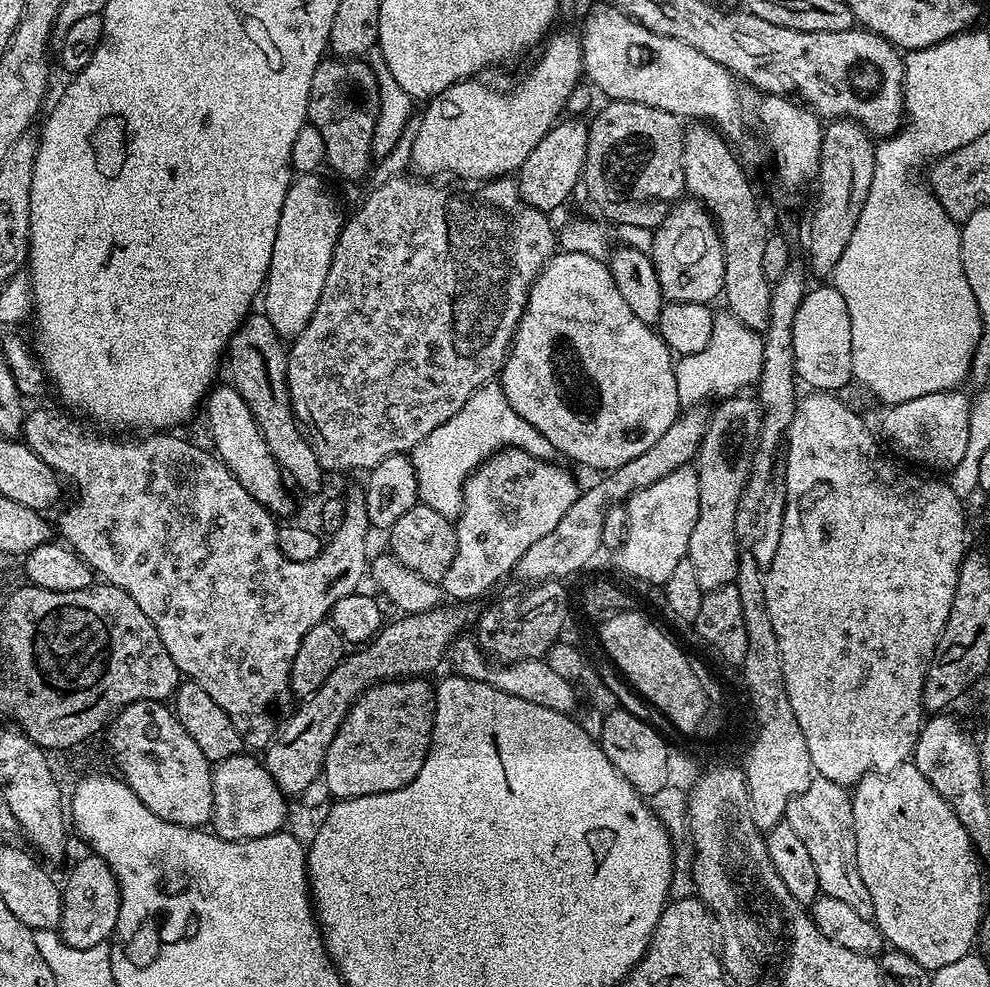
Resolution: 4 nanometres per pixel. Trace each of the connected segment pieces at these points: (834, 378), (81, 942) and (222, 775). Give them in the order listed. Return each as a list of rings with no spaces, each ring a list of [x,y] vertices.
[[[831,286],[805,291],[796,313],[792,315],[792,350],[795,375],[805,380],[812,390],[840,388],[852,376],[852,343],[850,342],[850,314],[846,310],[846,298]]]
[[[97,854],[84,856],[62,884],[62,914],[58,929],[61,939],[72,947],[92,947],[105,943],[116,930],[120,909],[120,883],[107,861]]]
[[[246,756],[223,761],[213,771],[214,806],[212,828],[224,840],[264,837],[283,829],[286,818],[286,796],[280,792],[263,763]]]

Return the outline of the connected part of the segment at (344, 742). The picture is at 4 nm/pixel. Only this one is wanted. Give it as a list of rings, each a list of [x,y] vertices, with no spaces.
[[[424,678],[397,679],[364,692],[325,750],[322,783],[336,800],[402,790],[422,770],[432,744],[434,688]]]

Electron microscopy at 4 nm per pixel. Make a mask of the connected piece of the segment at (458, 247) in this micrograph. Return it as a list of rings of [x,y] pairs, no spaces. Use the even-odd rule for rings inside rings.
[[[497,178],[486,182],[486,190],[480,189],[480,194],[474,194],[478,204],[464,206],[464,204],[456,204],[454,190],[446,186],[444,234],[452,236],[452,256],[454,256],[452,262],[422,260],[422,256],[426,256],[426,254],[430,256],[430,252],[426,252],[426,248],[420,246],[420,240],[408,240],[408,220],[402,220],[402,212],[400,212],[400,218],[382,218],[384,228],[380,228],[380,224],[378,224],[378,230],[368,230],[364,224],[366,220],[360,220],[360,224],[356,226],[354,224],[356,219],[352,215],[343,221],[336,248],[333,250],[329,274],[326,276],[325,285],[322,286],[321,297],[318,298],[317,308],[314,310],[309,324],[291,341],[290,347],[287,349],[286,390],[294,390],[294,398],[290,404],[298,404],[298,410],[294,413],[295,419],[301,425],[309,424],[316,431],[316,437],[312,436],[310,441],[317,461],[325,473],[348,474],[348,466],[355,466],[357,470],[371,470],[375,464],[382,462],[382,458],[386,458],[390,454],[411,453],[412,449],[418,446],[418,442],[422,442],[422,438],[426,438],[426,434],[430,434],[430,430],[438,430],[438,426],[442,426],[447,420],[454,418],[454,414],[458,414],[458,410],[462,410],[462,406],[466,406],[468,399],[480,387],[489,383],[493,378],[499,377],[500,370],[504,366],[504,359],[512,347],[508,332],[515,336],[516,331],[513,330],[512,324],[517,327],[520,325],[516,312],[504,312],[504,300],[508,300],[508,288],[500,288],[500,280],[504,280],[504,272],[508,272],[508,256],[512,256],[512,252],[516,252],[516,256],[524,256],[524,252],[528,252],[528,248],[532,248],[532,252],[536,252],[536,244],[532,244],[532,240],[536,240],[536,236],[528,236],[528,228],[549,228],[553,225],[552,220],[544,224],[544,220],[536,220],[536,216],[532,216],[532,212],[524,212],[524,208],[520,208],[520,204],[516,204],[516,198],[519,195],[521,195],[519,187],[500,188],[500,178]],[[356,230],[362,230],[362,232],[354,238]],[[352,242],[356,242],[356,244],[360,242],[358,246],[364,246],[364,248],[352,250]],[[296,380],[320,380],[320,392],[318,390],[296,390],[298,388]]]

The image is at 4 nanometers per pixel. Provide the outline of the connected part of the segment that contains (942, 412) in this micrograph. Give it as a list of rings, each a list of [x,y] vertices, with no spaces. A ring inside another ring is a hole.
[[[960,388],[920,395],[891,405],[882,420],[882,430],[902,456],[930,468],[951,470],[964,458],[969,442],[971,397]]]

